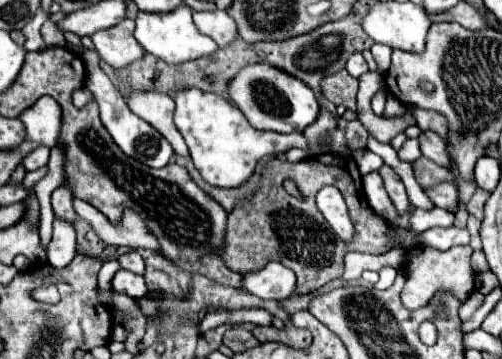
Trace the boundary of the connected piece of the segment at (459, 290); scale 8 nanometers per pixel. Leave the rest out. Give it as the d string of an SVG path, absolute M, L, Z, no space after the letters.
M470 245L455 246L447 251L419 246L406 253L404 265L409 265L406 266L409 275L401 292L401 301L409 311L421 309L440 290L450 290L460 301L465 301L475 291L476 273L471 267L473 249Z

